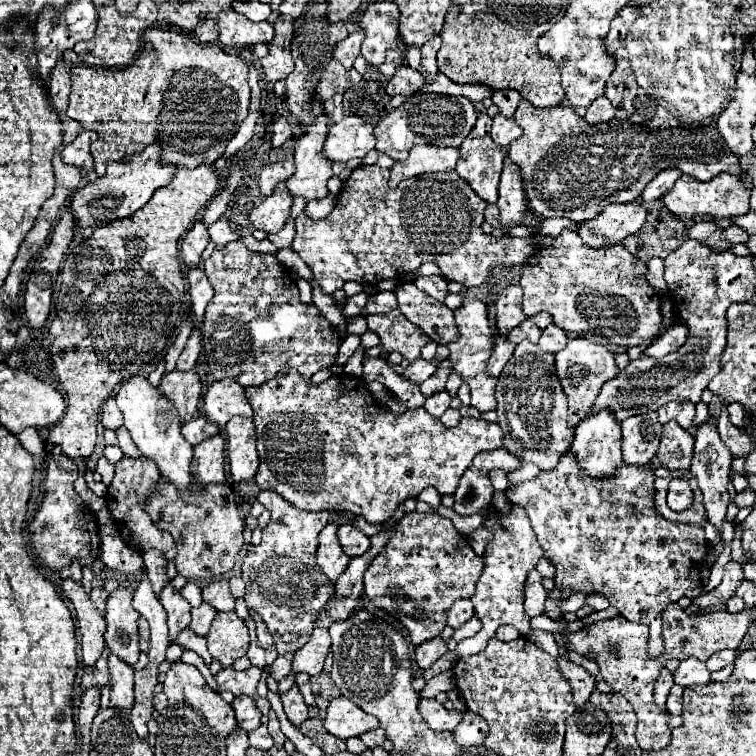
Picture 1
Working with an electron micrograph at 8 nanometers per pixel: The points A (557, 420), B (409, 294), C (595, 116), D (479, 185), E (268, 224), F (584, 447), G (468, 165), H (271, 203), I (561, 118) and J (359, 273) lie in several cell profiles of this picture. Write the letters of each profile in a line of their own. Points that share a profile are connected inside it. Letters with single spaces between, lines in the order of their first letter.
A
B
C
D G
E H
F
I
J

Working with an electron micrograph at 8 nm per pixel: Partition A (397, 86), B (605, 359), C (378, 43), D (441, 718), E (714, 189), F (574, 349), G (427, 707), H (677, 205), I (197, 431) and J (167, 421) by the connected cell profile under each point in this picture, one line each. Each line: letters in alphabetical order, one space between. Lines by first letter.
A
B F
C
D G
E H
I
J

